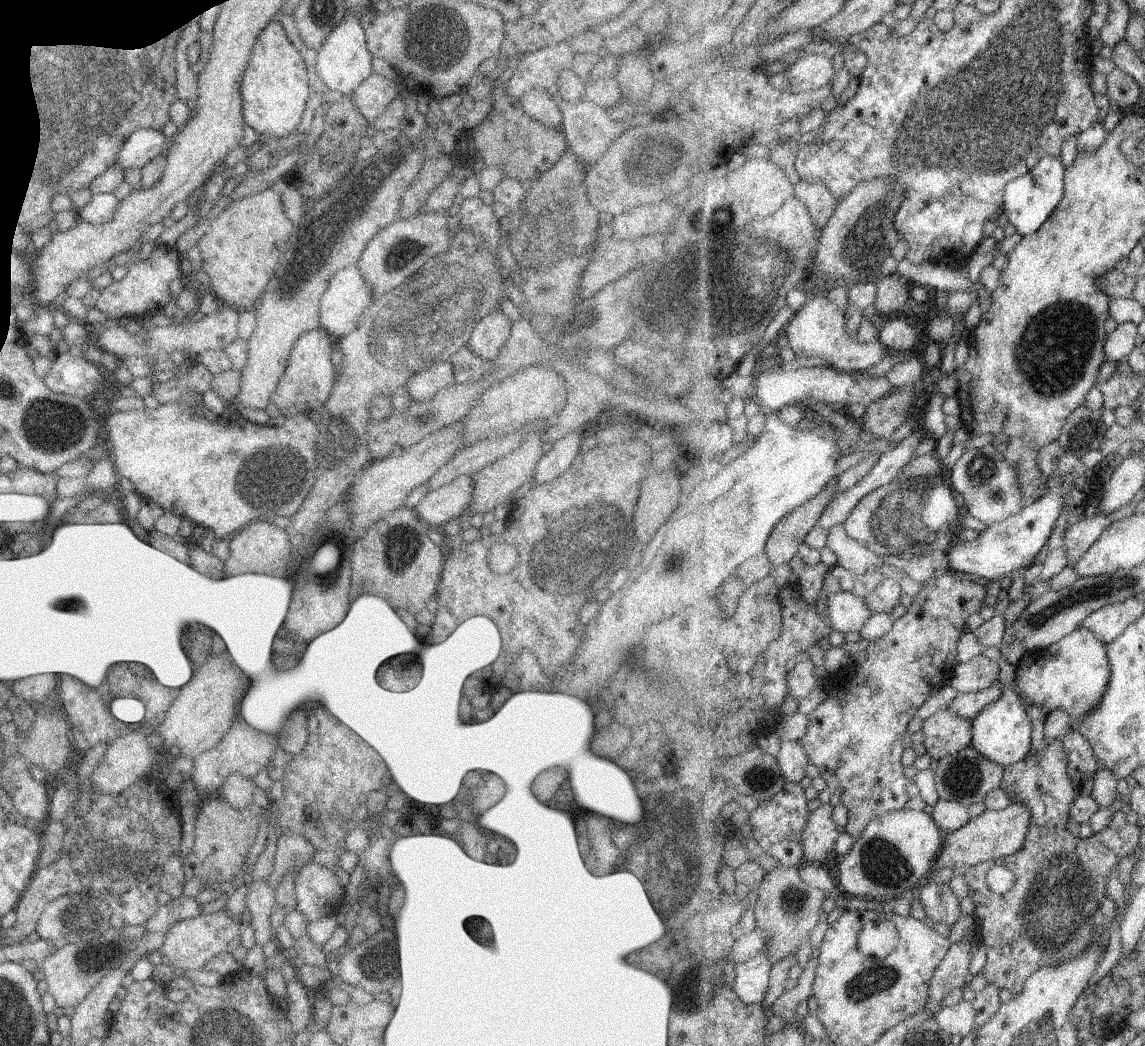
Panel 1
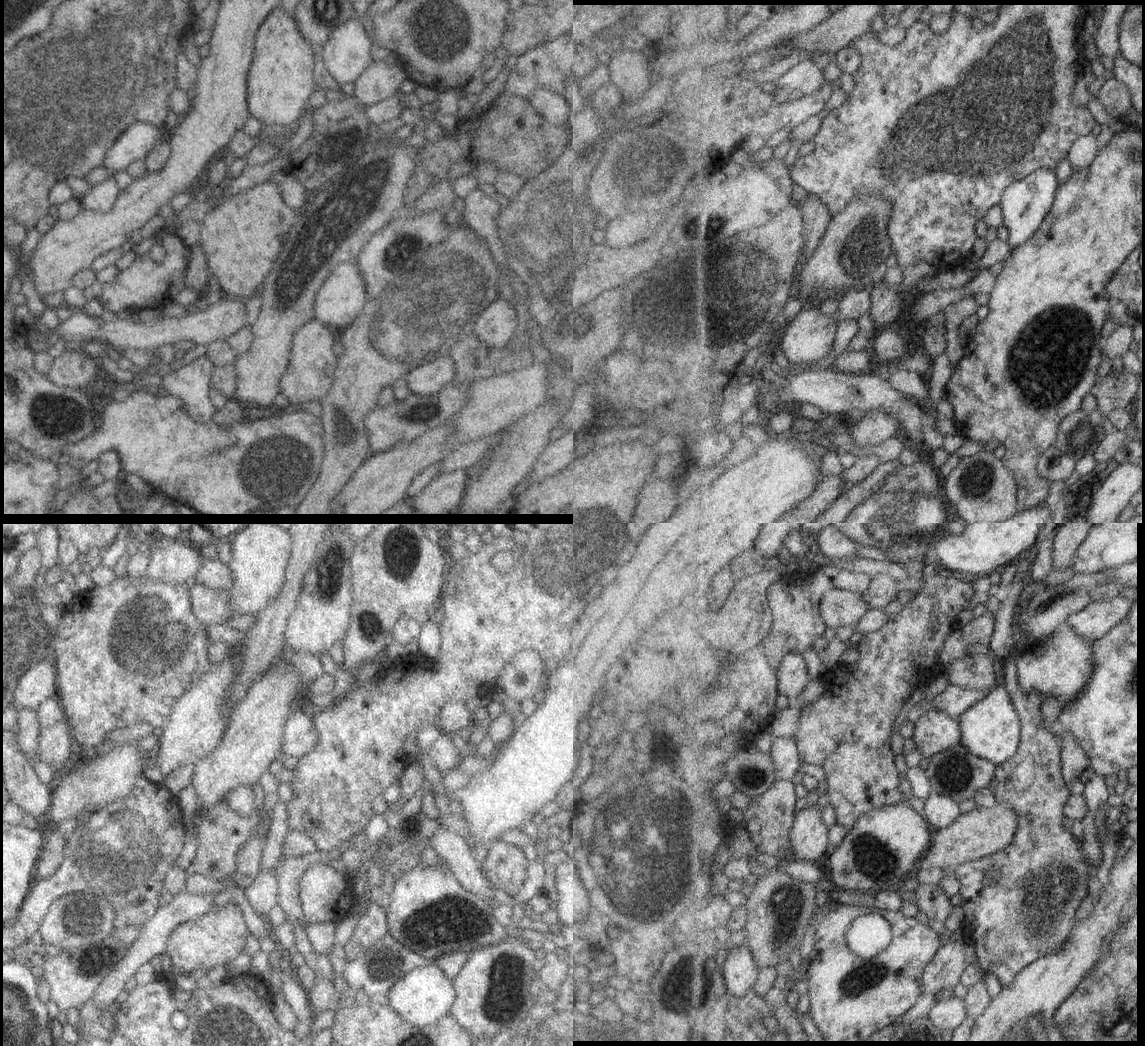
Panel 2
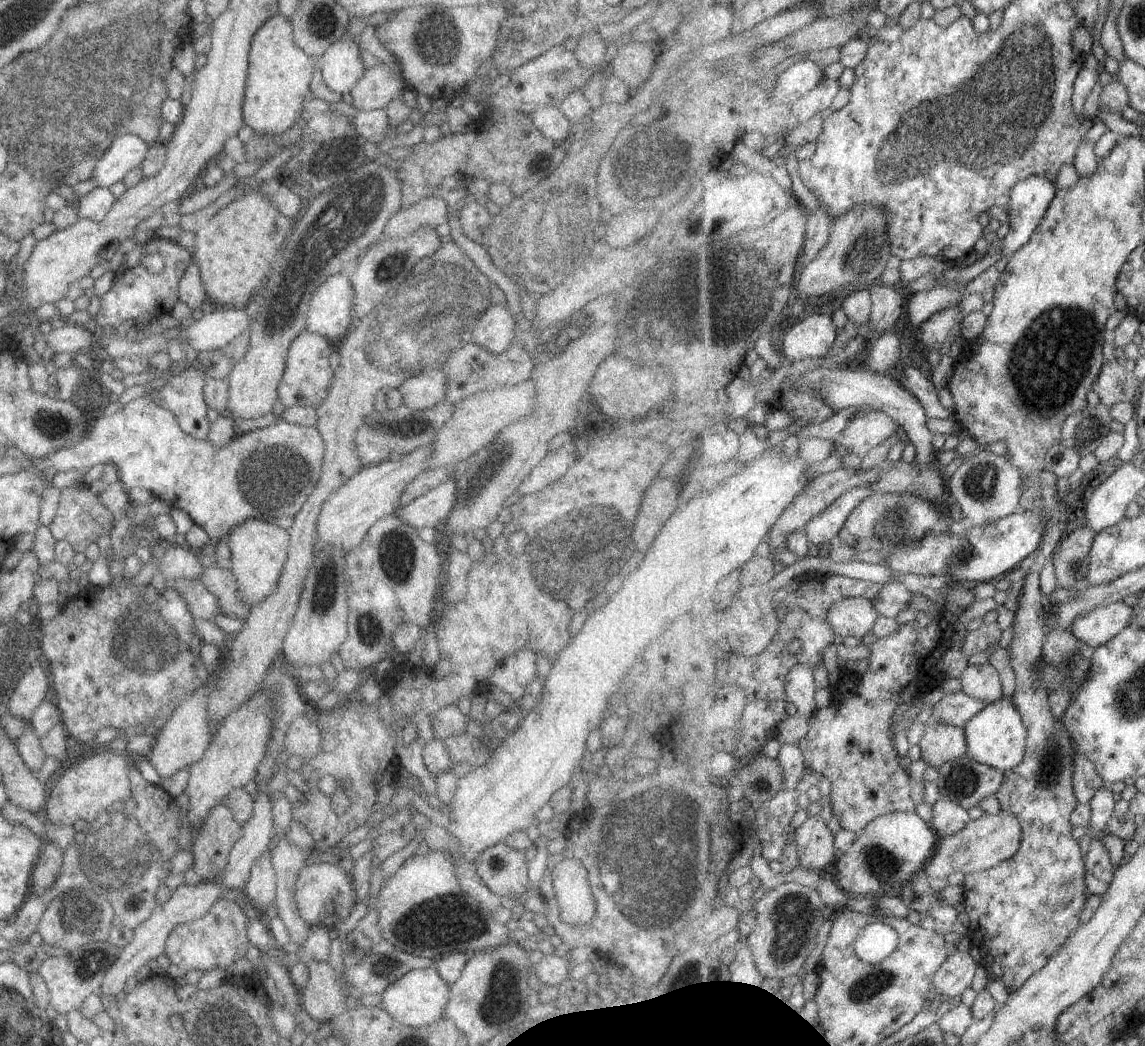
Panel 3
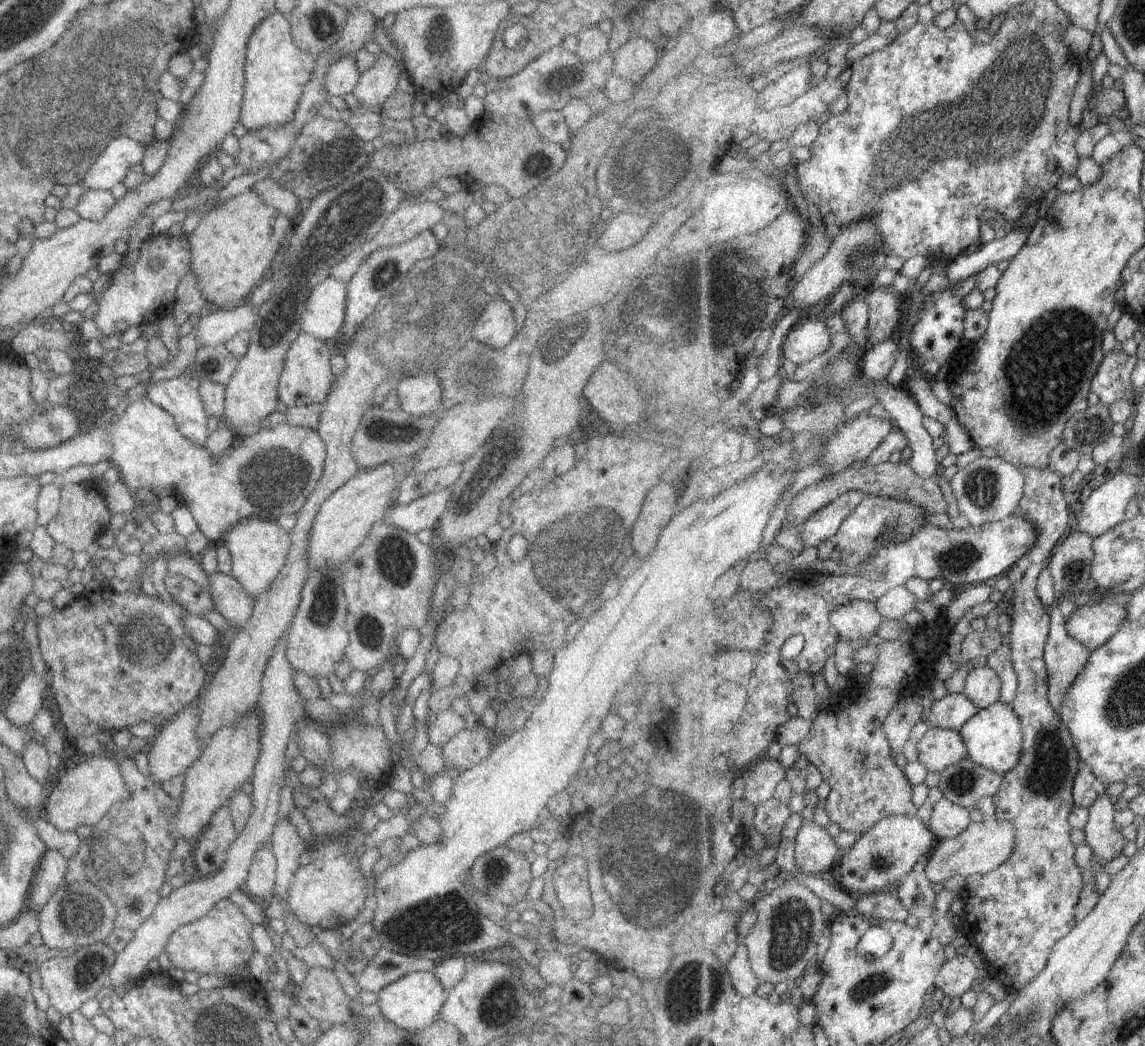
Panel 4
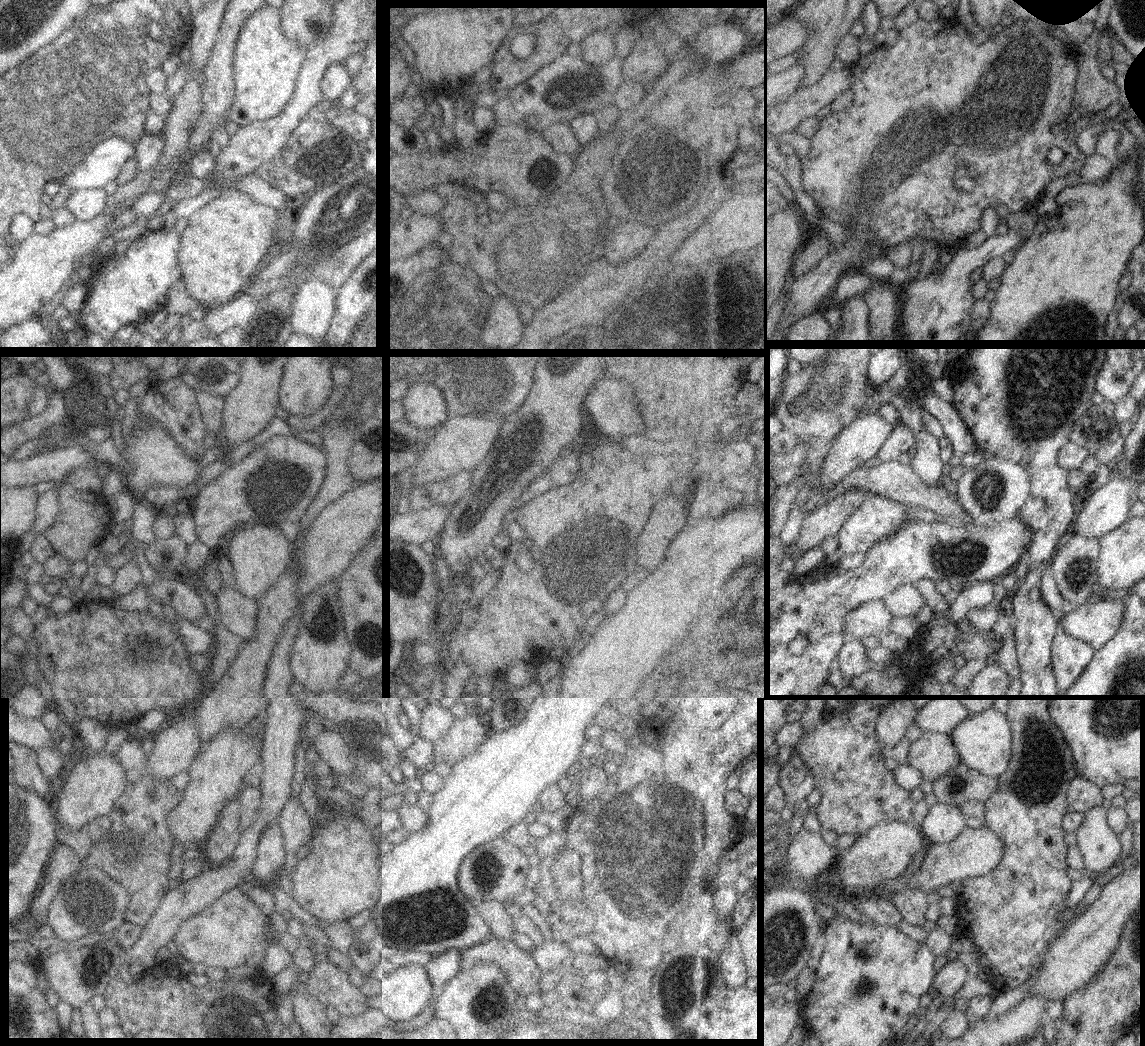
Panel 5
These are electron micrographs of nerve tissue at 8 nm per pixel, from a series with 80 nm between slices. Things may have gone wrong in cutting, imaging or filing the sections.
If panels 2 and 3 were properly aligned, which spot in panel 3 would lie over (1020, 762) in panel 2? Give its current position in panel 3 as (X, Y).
(1028, 768)

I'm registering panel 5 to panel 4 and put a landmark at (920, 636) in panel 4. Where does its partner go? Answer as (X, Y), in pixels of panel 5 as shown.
(926, 634)

